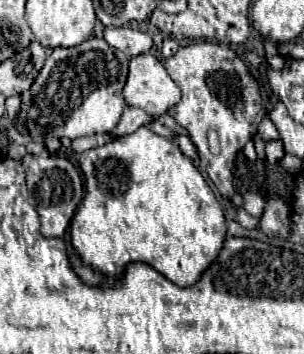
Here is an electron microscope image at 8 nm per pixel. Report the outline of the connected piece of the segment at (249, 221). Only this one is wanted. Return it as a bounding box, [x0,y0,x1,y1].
[237,207,259,229]

